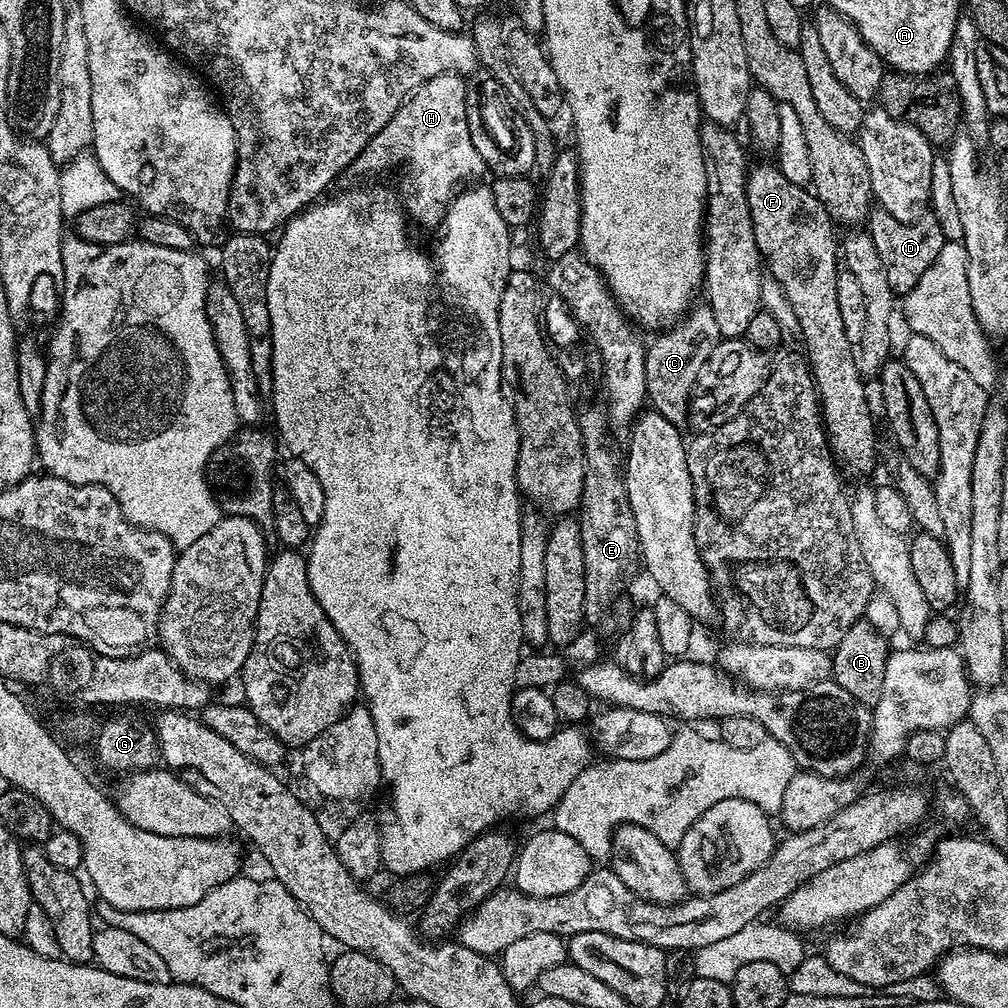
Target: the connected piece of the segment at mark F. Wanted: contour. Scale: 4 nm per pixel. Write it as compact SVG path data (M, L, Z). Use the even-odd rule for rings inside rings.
M772 162L753 163L749 167L746 198L750 202L750 222L754 222L754 242L760 251L763 267L767 275L776 280L778 286L782 286L786 300L790 302L794 316L798 318L799 337L804 338L804 344L808 347L806 362L816 385L818 407L822 413L831 455L852 472L868 472L876 464L876 424L872 421L868 396L864 393L865 377L860 374L856 365L854 341L846 338L842 312L838 310L838 235L832 229L833 218L814 191L805 185L790 182Z

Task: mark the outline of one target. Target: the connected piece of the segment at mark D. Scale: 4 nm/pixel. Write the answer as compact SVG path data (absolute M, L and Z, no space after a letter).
M876 206L871 209L866 219L866 232L871 236L878 255L882 258L882 264L886 268L887 281L896 294L907 294L918 286L918 278L934 266L934 258L942 251L946 243L943 231L939 223L929 222L904 223L894 218L882 207Z

